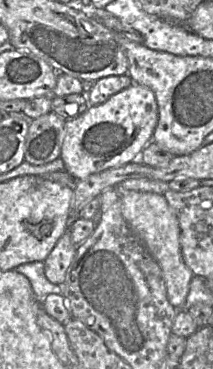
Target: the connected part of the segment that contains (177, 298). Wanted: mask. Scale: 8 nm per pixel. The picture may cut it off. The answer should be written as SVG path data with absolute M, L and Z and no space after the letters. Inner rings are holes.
M121 190L120 194L125 221L159 264L166 284L168 301L179 310L186 301L194 274L182 257L180 227L174 210L161 194L133 190Z

